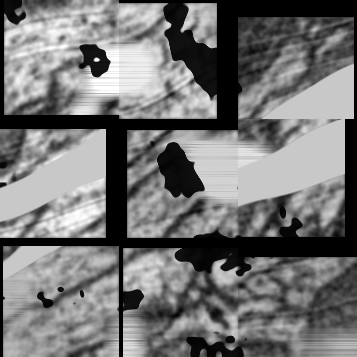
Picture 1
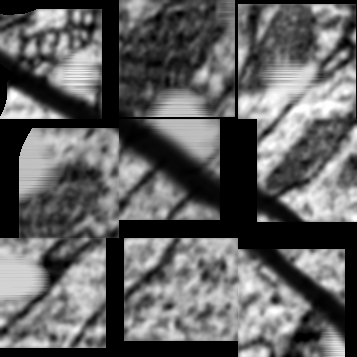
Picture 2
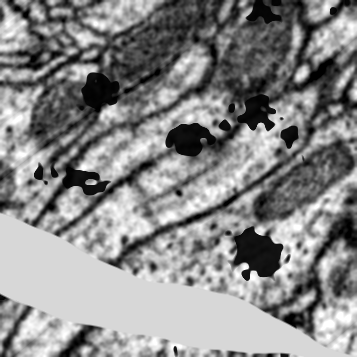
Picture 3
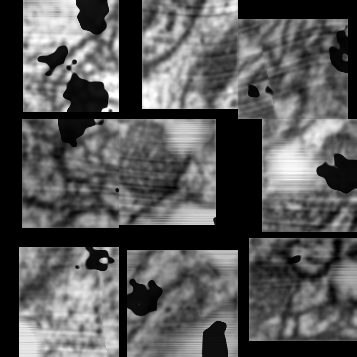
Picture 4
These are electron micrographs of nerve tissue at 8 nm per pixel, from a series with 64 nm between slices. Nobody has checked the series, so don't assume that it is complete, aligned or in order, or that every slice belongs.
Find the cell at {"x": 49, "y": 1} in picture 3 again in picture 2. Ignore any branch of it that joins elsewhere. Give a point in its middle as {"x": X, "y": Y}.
{"x": 30, "y": 50}

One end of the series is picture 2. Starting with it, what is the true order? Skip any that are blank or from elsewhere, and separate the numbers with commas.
2, 1, 3, 4

